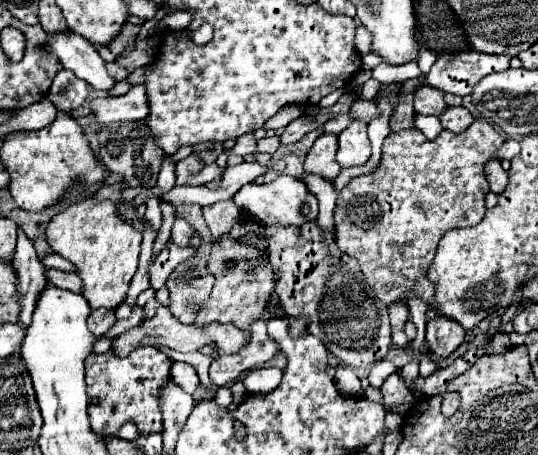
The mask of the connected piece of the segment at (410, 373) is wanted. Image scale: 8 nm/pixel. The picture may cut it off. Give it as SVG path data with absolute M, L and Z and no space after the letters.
M414 358L412 362L408 362L402 370L400 370L400 376L402 376L402 380L406 382L406 386L412 390L412 386L414 386L414 380L420 376L418 374L418 360Z

